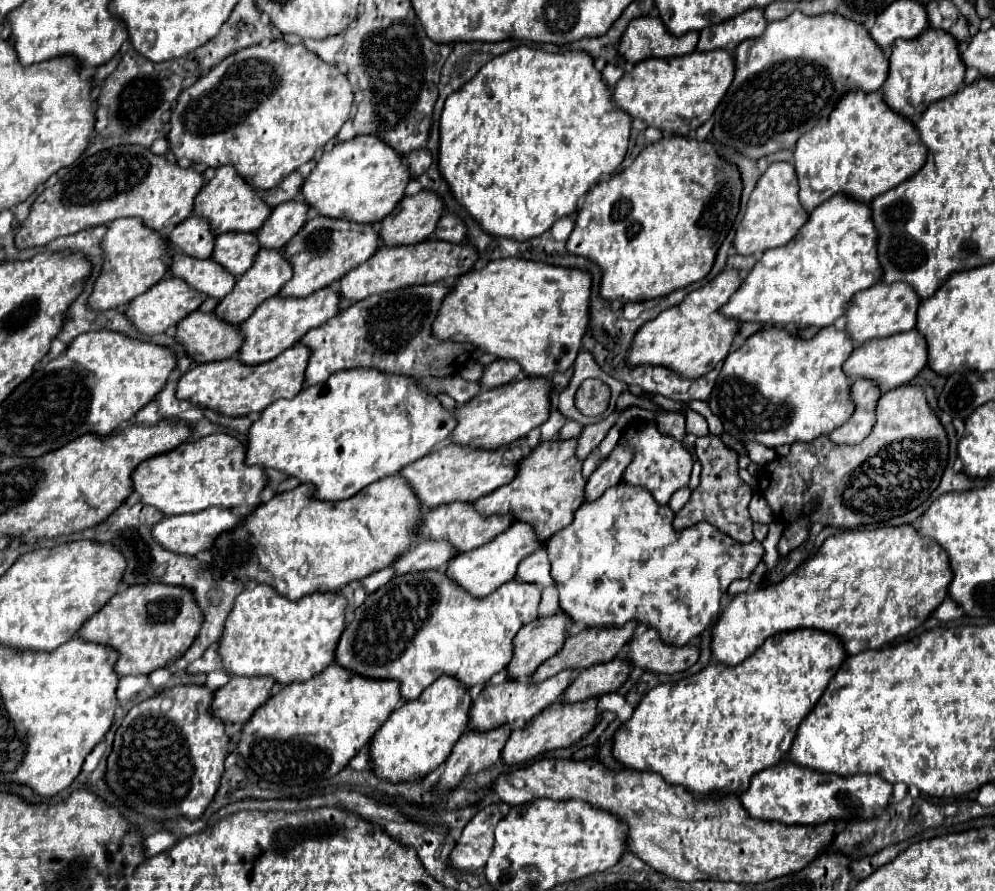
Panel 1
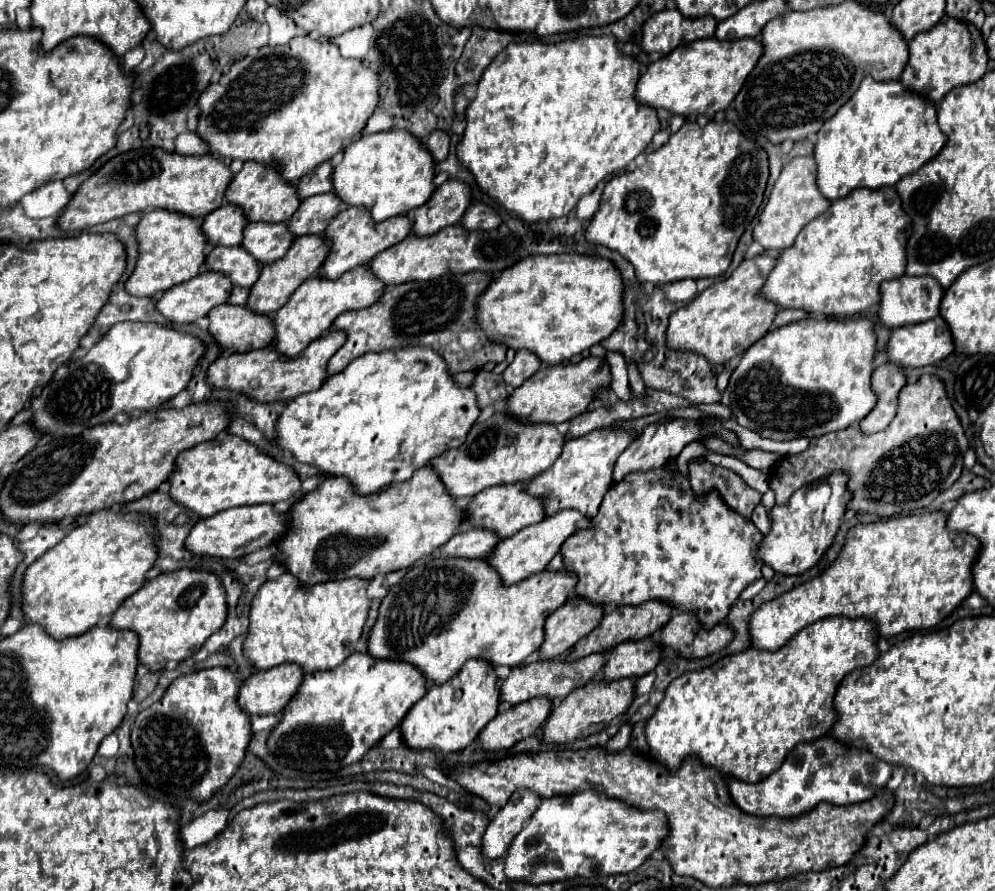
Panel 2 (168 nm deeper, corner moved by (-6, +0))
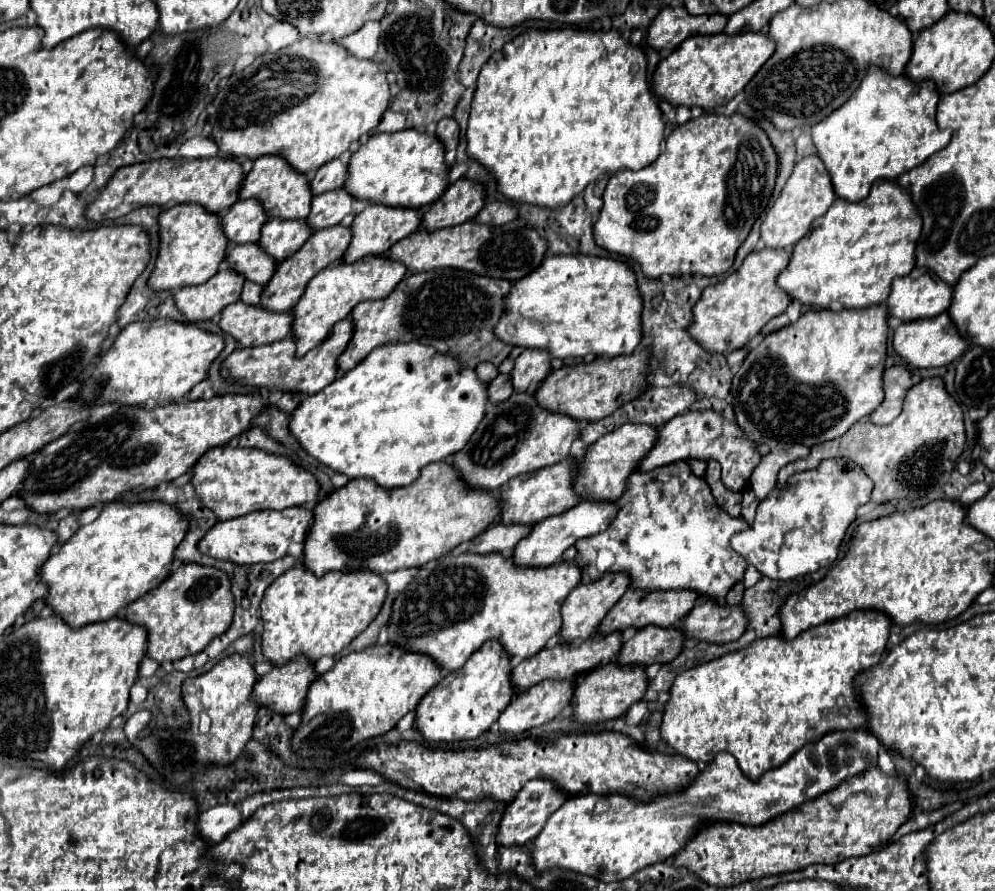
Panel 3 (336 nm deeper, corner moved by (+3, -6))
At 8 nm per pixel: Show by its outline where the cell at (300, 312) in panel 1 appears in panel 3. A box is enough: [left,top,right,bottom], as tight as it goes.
[291,255,407,357]

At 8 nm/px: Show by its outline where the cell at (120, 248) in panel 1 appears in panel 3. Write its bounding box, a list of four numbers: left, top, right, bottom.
[147,205,227,291]

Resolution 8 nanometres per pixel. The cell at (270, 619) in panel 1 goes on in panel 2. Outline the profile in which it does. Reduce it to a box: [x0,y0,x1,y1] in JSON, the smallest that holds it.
[244,573,372,673]

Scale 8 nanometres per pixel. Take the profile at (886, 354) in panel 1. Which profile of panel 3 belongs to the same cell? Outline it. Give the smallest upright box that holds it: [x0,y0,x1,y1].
[893,313,971,367]

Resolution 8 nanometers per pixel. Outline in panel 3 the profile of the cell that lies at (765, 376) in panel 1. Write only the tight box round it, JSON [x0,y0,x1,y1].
[731,305,887,447]

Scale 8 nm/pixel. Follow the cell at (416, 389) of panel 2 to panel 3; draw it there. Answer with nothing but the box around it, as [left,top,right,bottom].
[289,343,487,489]

